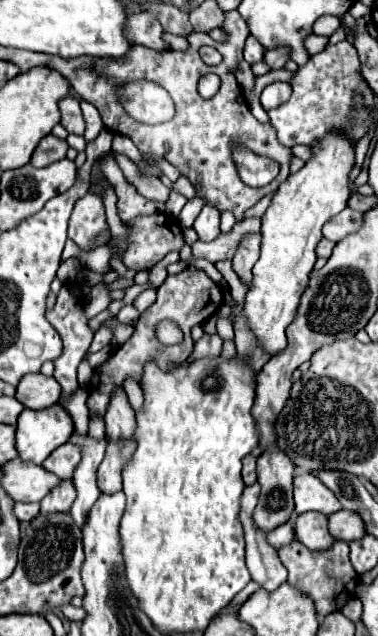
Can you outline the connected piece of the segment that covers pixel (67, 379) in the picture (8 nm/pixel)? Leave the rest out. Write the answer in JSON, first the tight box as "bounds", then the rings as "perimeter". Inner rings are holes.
{"bounds":[47,284,93,406],"perimeter":[[[63,284],[61,286],[55,306],[51,310],[47,310],[47,320],[59,332],[59,336],[63,340],[63,354],[53,360],[53,364],[55,364],[55,380],[61,384],[61,390],[63,390],[61,398],[59,398],[59,404],[63,406],[63,402],[79,388],[77,366],[83,360],[85,352],[89,350],[89,344],[93,340],[93,330],[89,328],[89,318],[85,316],[85,302],[79,296],[73,294],[73,286],[71,284]]]}

